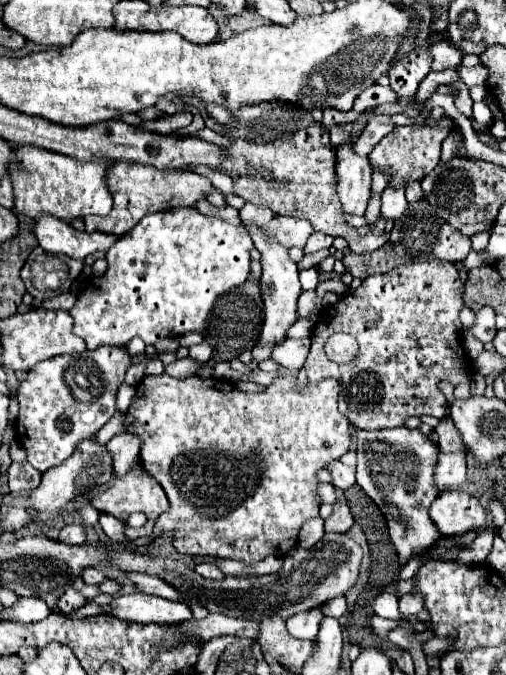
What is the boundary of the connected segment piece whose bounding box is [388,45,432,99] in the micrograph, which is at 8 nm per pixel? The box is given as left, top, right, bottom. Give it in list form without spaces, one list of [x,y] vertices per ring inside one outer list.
[[[430,45],[424,51],[410,51],[404,59],[400,59],[392,69],[388,71],[390,87],[400,99],[408,99],[416,93],[420,81],[430,73]]]

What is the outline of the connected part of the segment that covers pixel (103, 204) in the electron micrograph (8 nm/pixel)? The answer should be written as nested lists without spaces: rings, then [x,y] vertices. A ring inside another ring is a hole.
[[[22,145],[16,149],[18,167],[12,167],[14,185],[14,209],[30,219],[40,215],[52,215],[66,223],[82,219],[86,215],[108,215],[112,209],[112,197],[106,189],[106,161],[76,161],[62,153],[52,153],[40,147]]]

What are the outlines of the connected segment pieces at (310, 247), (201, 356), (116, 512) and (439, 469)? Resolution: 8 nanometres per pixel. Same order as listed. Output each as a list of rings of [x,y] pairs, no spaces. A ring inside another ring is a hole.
[[[312,233],[306,241],[306,247],[304,247],[304,253],[316,253],[318,249],[328,249],[332,247],[332,239],[330,235],[324,235],[324,233]]]
[[[206,341],[198,343],[198,345],[192,345],[190,347],[190,357],[196,361],[196,363],[206,363],[210,359],[210,345]]]
[[[142,467],[132,469],[132,473],[128,473],[128,475],[122,477],[122,479],[114,479],[112,485],[110,485],[104,493],[98,493],[90,503],[92,503],[100,513],[108,513],[108,515],[114,515],[116,519],[120,519],[120,521],[124,523],[124,527],[126,527],[128,539],[138,539],[138,537],[148,537],[148,535],[152,535],[152,529],[154,529],[154,525],[156,525],[156,519],[158,519],[164,511],[168,511],[168,507],[170,507],[168,497],[166,497],[166,493],[164,493],[164,489],[160,487],[160,483],[158,483],[150,473],[146,473]],[[134,511],[142,511],[142,513],[146,513],[146,517],[148,517],[146,525],[140,527],[140,529],[134,529],[134,527],[128,525],[128,517],[130,517]]]
[[[440,453],[434,471],[434,487],[442,493],[462,485],[464,481],[466,481],[466,453],[456,453],[456,455]]]

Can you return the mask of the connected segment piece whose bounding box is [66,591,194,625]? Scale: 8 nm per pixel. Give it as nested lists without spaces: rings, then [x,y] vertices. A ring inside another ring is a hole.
[[[140,591],[132,595],[120,595],[110,605],[99,606],[94,602],[77,611],[66,614],[71,619],[83,619],[100,613],[114,613],[120,619],[134,621],[134,623],[184,623],[190,621],[192,609],[182,601],[168,601],[154,595],[144,595]]]

